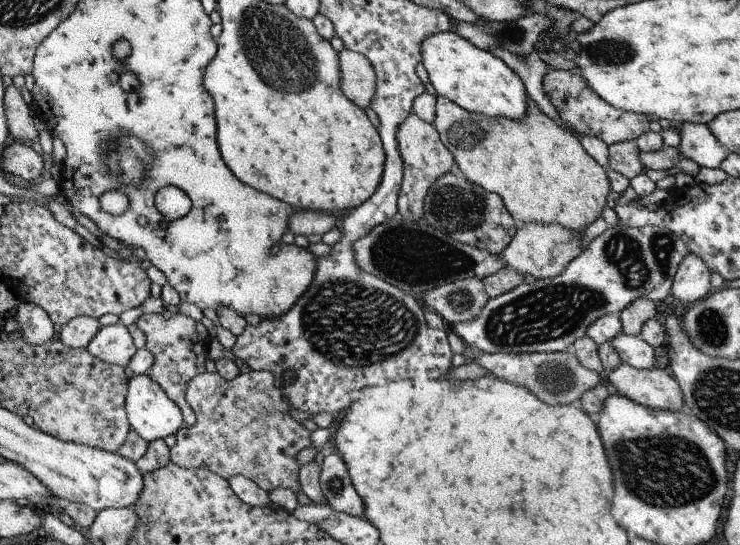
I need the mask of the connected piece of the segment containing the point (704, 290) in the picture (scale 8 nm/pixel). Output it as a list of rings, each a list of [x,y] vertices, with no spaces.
[[[689,253],[672,280],[670,296],[683,304],[702,301],[710,291],[710,278],[708,266],[698,256]]]

